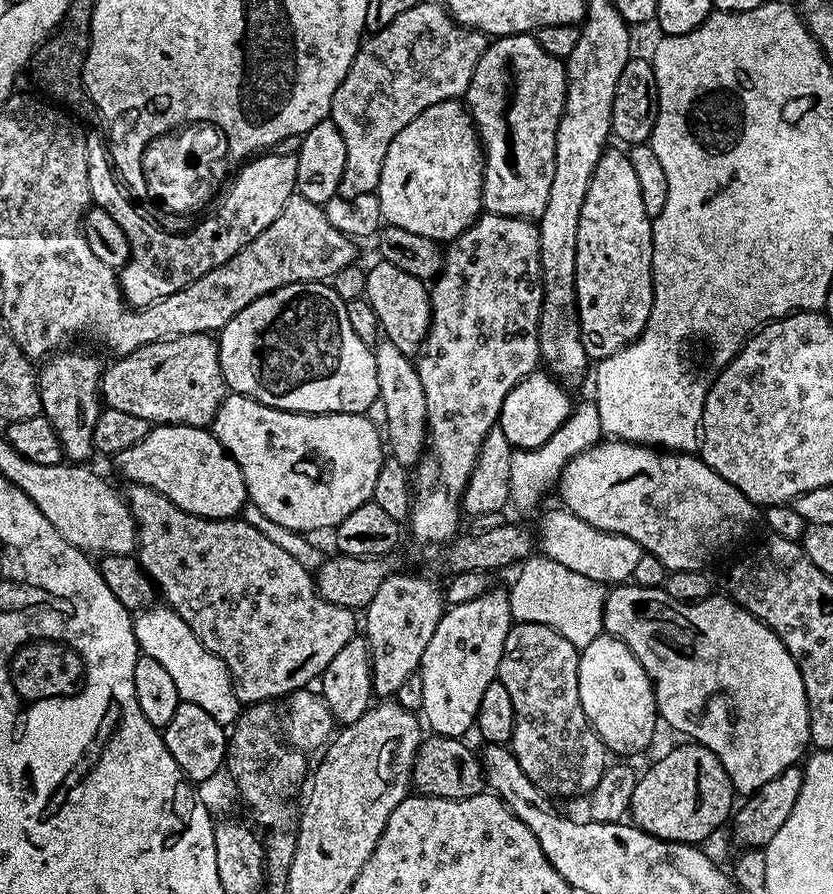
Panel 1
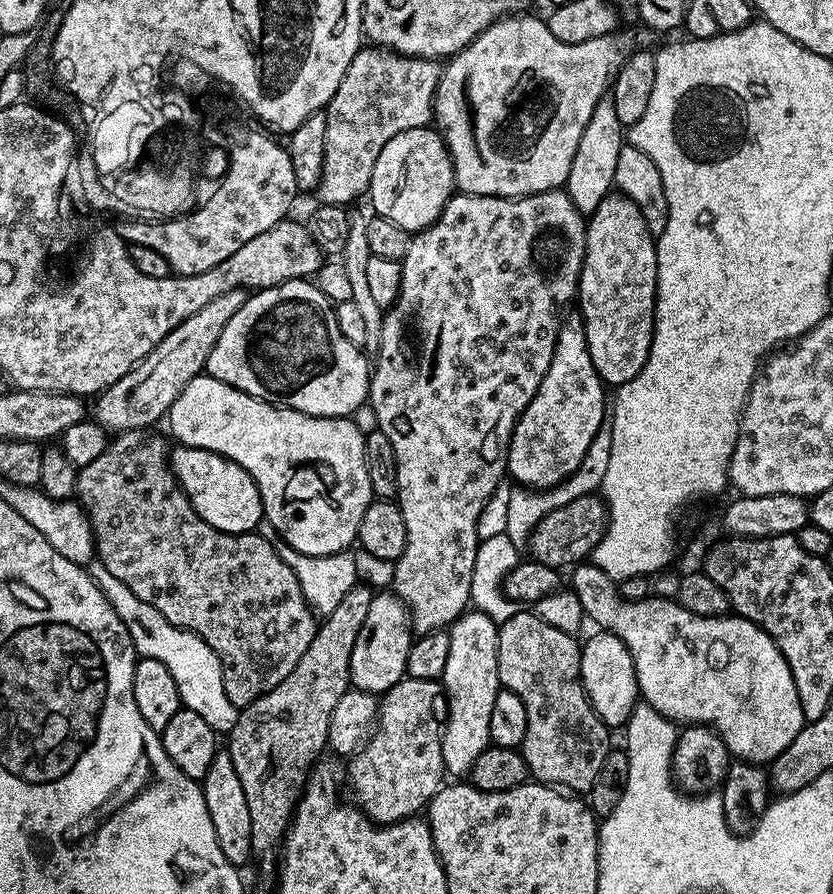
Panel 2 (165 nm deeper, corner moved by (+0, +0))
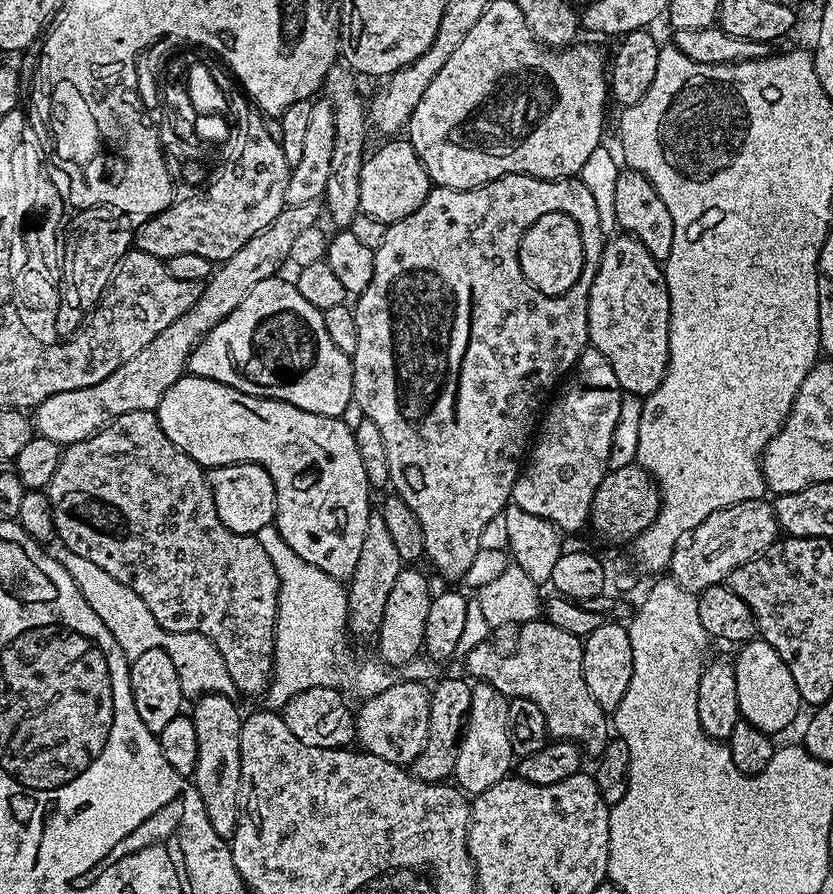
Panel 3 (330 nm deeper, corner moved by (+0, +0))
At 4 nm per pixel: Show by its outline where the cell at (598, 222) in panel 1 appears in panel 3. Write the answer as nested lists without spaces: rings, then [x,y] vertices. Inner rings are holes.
[[[616,234],[605,243],[598,270],[588,295],[588,343],[602,354],[614,369],[621,389],[641,398],[659,386],[668,369],[670,354],[670,294],[664,281],[661,261],[656,260],[634,237]]]

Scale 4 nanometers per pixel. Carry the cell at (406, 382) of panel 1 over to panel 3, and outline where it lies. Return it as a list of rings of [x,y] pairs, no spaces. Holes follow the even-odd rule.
[[[335,64],[324,75],[323,99],[328,101],[334,114],[334,154],[330,158],[330,178],[326,178],[326,190],[322,197],[326,216],[340,230],[351,229],[360,210],[360,175],[366,159],[364,152],[364,128],[366,132],[366,100],[360,97],[357,77],[345,65]]]

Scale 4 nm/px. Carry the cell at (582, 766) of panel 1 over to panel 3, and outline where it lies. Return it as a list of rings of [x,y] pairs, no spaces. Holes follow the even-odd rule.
[[[543,618],[519,625],[516,633],[516,649],[505,656],[495,652],[491,643],[476,645],[466,656],[469,670],[481,681],[494,685],[506,698],[530,698],[542,710],[552,740],[568,740],[587,755],[589,752],[589,757],[600,756],[610,739],[610,716],[586,690],[581,637],[566,634],[566,630],[558,630],[558,626]]]

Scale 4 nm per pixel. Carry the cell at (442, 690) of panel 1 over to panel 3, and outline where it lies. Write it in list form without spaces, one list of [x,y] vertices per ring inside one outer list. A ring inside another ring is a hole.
[[[487,682],[472,684],[468,723],[464,725],[464,735],[460,737],[458,762],[454,773],[455,783],[461,792],[475,794],[490,790],[490,786],[505,779],[513,771],[510,730],[506,730],[507,709],[508,700],[494,685]]]

